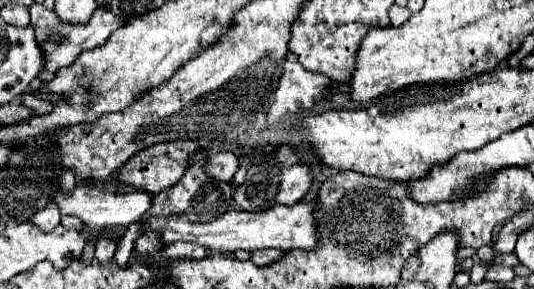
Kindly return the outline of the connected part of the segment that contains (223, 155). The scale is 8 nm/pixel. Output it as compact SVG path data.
M223 150L223 152L217 152L217 154L213 154L213 156L209 158L209 162L207 162L207 166L205 166L205 172L207 172L211 178L215 178L217 182L227 182L227 184L231 184L237 168L239 168L237 156Z

